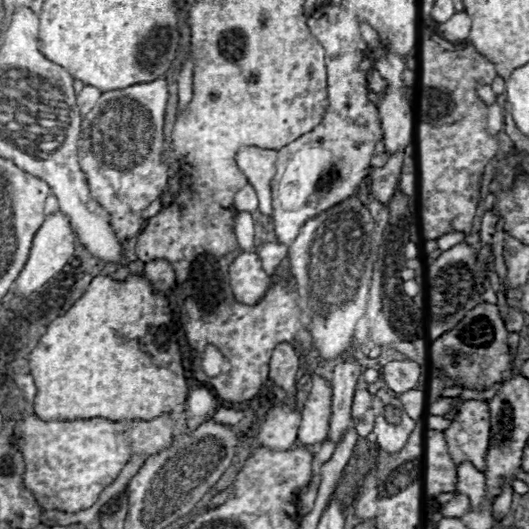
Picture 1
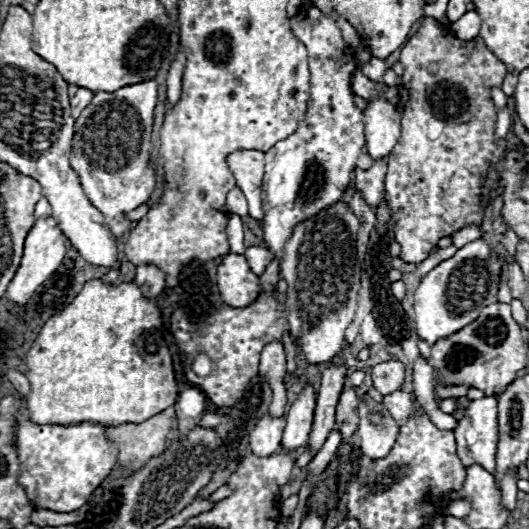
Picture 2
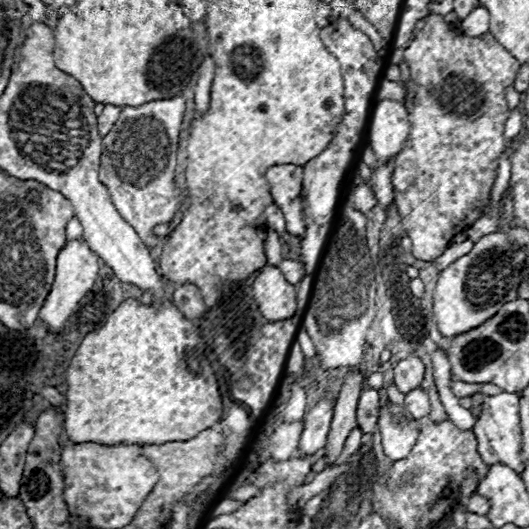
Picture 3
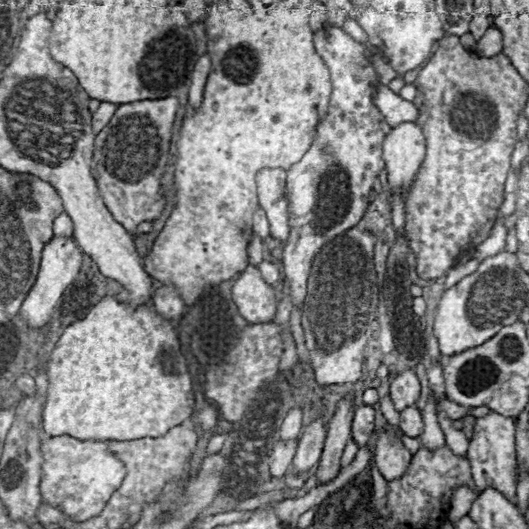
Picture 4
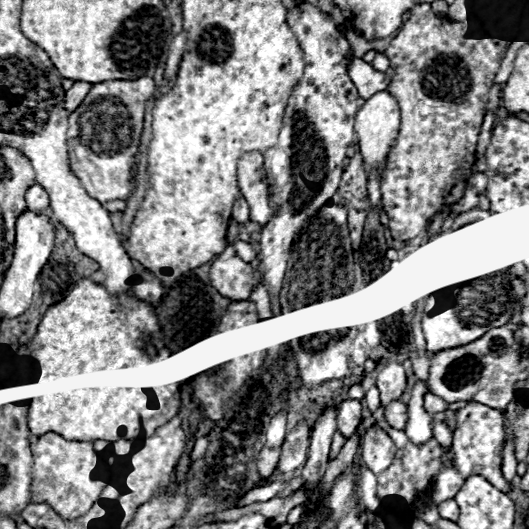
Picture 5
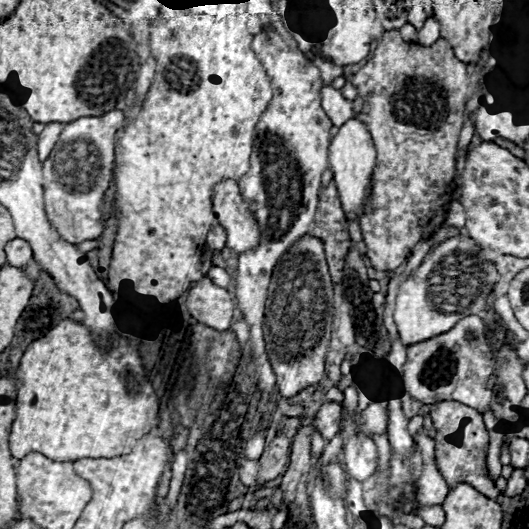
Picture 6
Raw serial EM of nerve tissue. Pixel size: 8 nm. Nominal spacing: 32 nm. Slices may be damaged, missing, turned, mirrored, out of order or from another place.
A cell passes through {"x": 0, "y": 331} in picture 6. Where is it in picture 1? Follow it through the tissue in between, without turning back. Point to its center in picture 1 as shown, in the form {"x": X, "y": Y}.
{"x": 53, "y": 246}

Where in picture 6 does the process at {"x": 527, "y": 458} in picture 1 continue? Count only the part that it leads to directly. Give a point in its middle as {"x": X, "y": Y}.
{"x": 516, "y": 483}

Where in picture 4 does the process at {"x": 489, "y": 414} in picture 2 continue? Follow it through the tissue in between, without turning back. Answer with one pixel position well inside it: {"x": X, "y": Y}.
{"x": 492, "y": 451}

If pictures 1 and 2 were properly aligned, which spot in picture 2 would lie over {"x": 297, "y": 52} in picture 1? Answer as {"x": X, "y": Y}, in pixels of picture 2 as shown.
{"x": 281, "y": 54}

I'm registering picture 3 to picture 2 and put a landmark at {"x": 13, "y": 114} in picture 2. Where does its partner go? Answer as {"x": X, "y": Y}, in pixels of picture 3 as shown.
{"x": 40, "y": 132}

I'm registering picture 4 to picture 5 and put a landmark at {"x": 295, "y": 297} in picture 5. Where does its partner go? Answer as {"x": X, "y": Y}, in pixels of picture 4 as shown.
{"x": 316, "y": 323}

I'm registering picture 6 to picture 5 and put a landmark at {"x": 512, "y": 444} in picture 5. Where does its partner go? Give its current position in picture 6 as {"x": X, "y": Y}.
{"x": 496, "y": 446}

